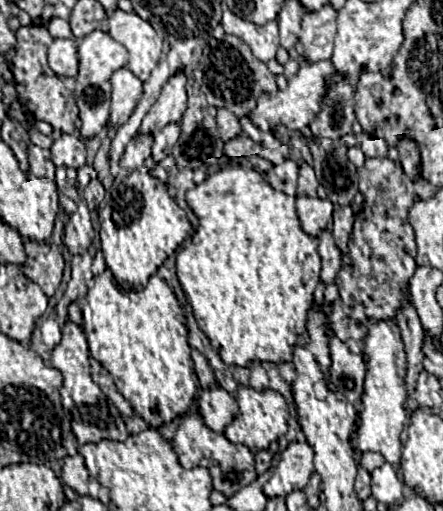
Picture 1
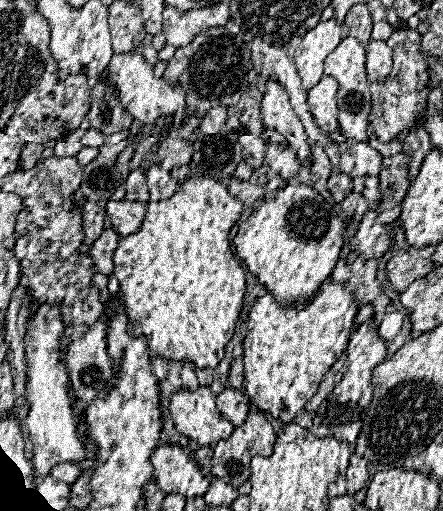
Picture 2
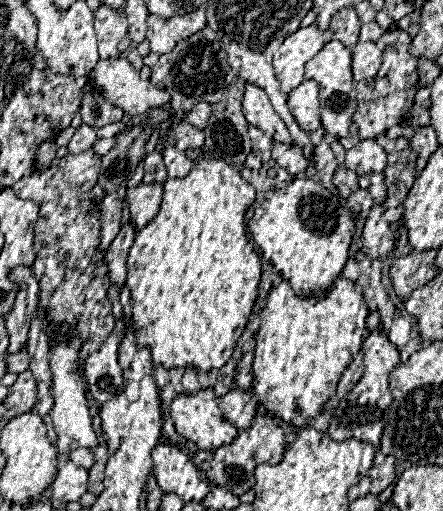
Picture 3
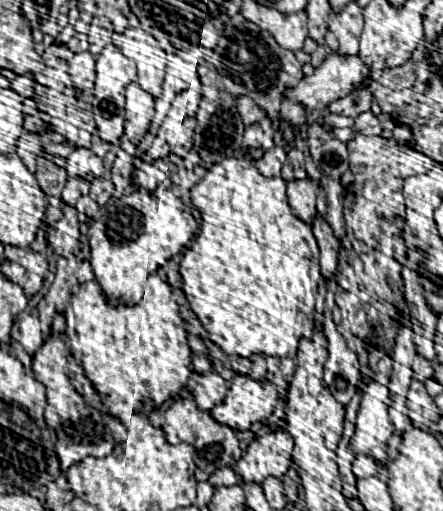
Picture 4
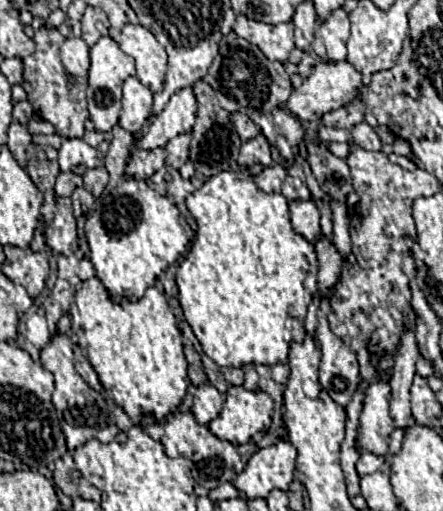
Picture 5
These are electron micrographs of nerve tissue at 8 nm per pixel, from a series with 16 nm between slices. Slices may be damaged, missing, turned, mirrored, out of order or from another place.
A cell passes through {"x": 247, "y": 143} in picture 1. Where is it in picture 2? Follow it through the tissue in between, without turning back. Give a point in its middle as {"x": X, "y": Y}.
{"x": 173, "y": 152}

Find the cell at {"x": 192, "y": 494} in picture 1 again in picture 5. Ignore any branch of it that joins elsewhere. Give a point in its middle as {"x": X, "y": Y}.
{"x": 139, "y": 483}

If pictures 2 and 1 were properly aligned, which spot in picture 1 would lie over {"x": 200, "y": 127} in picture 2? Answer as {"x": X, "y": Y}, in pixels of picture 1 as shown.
{"x": 241, "y": 130}

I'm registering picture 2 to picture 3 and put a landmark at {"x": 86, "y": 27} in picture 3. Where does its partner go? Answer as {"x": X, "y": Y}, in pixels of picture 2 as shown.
{"x": 100, "y": 24}

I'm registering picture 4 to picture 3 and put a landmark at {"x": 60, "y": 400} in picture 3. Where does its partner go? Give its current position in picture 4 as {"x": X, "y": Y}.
{"x": 383, "y": 409}

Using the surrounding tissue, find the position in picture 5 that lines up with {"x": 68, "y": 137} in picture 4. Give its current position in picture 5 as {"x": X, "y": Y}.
{"x": 59, "y": 127}

